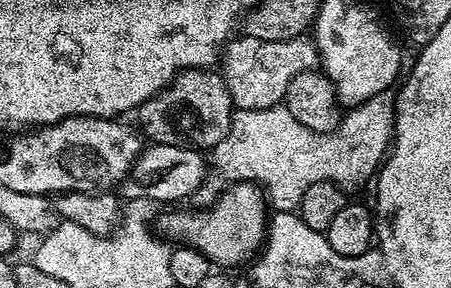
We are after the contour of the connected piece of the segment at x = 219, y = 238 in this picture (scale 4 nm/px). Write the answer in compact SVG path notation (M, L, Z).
M235 182L207 210L174 208L160 222L161 228L174 240L195 246L208 256L215 267L249 263L262 249L268 225L268 203L263 191L253 182Z

